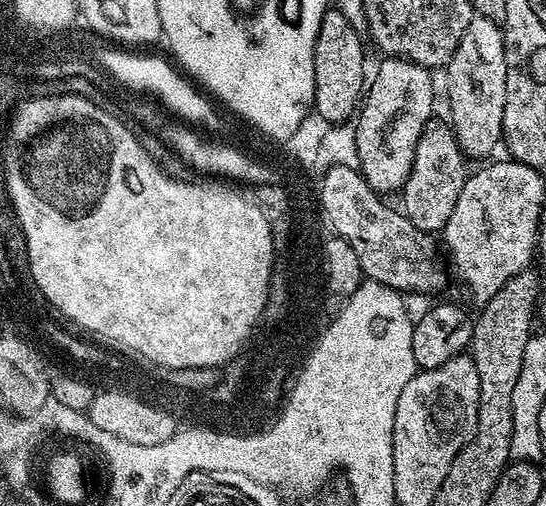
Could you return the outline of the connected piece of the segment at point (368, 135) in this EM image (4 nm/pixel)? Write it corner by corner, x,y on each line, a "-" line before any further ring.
388,56
380,59
377,66
377,75
370,77
367,89
363,95
363,105
355,118
357,131
355,132
355,148
357,156
356,165
367,180
373,191
382,196
389,196
402,189
411,172
411,164
415,160
415,144
423,132
423,128
434,117
433,114
433,78
426,67
408,62
406,58
391,58

